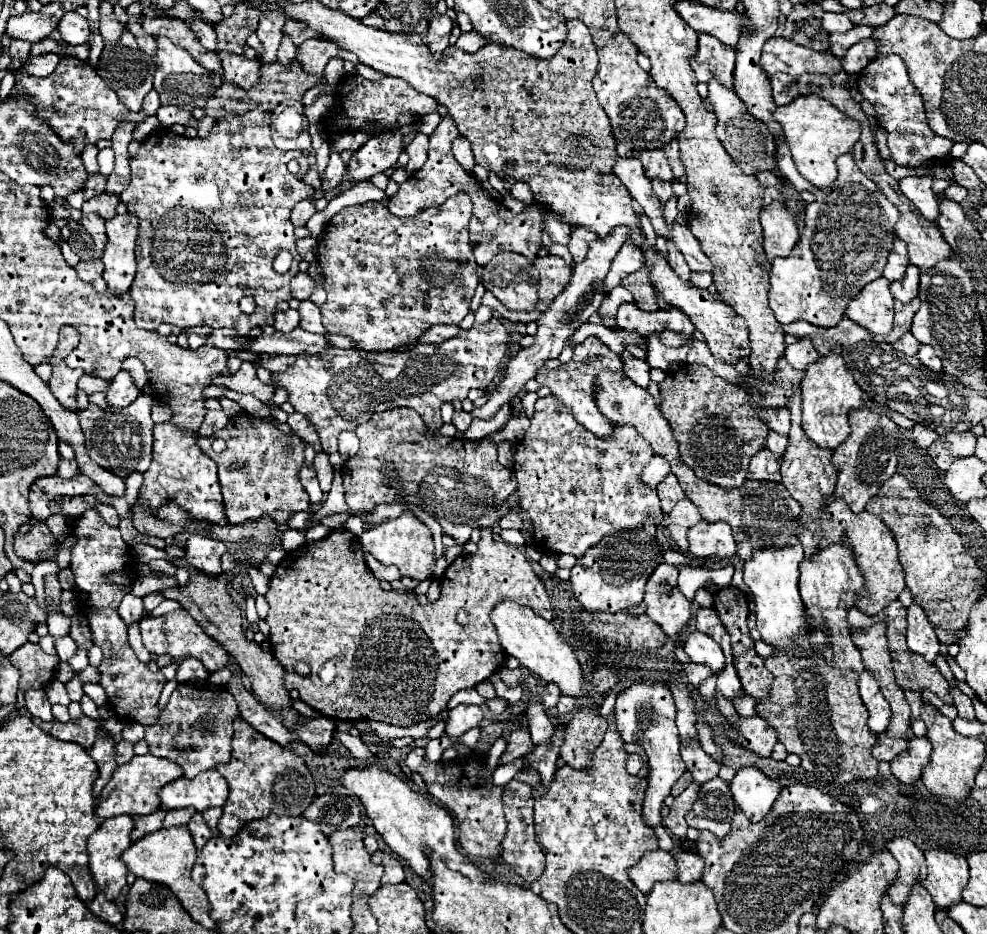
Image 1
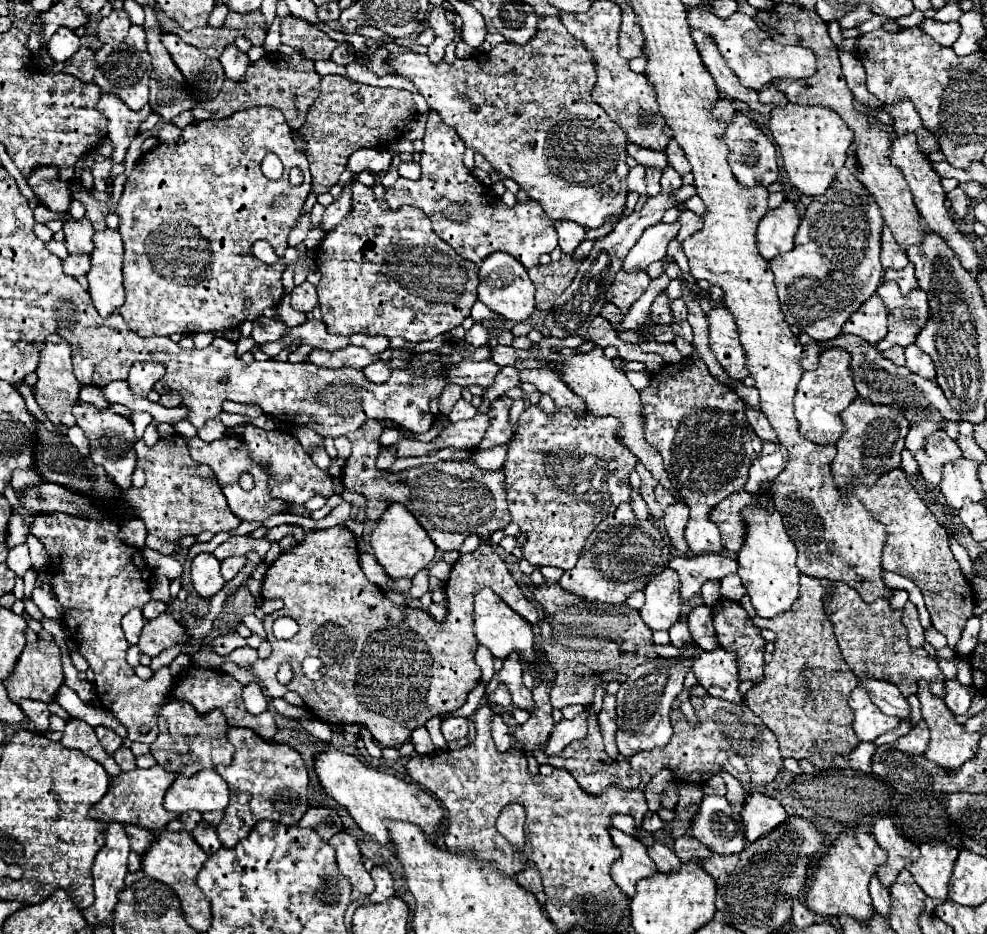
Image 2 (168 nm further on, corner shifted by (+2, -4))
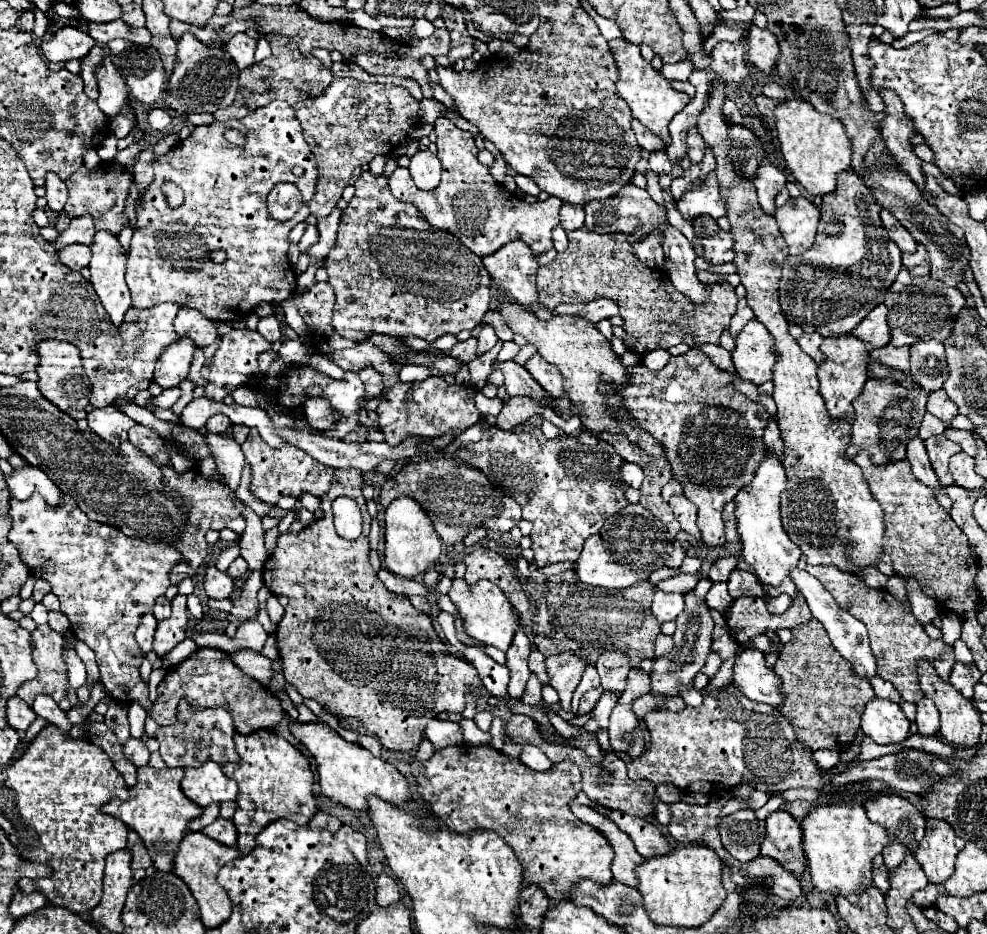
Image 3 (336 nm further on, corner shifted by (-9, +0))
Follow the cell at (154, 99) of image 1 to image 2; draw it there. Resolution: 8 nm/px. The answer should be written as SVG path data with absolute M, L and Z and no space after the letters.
M103 92L97 108L101 108L101 112L105 112L107 120L109 120L109 140L113 142L113 152L111 152L111 164L121 164L125 160L127 148L131 144L131 140L139 134L139 126L147 120L147 116L153 112L149 104L145 104L139 112L133 112L129 108L125 108L125 104L121 104L121 100L117 100L117 96L109 96L107 92Z

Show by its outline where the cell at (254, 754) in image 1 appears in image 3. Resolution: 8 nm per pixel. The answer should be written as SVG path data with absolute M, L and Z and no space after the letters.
M260 730L248 736L236 732L234 744L240 762L236 766L224 764L222 770L224 774L228 774L228 778L238 782L238 798L236 798L238 808L232 818L238 828L236 846L240 854L250 854L252 848L256 846L258 832L270 822L286 818L300 826L306 826L312 820L312 816L316 814L316 802L312 796L314 774L310 770L308 758L300 750L296 750L290 742L286 742L284 738L280 738L270 730Z

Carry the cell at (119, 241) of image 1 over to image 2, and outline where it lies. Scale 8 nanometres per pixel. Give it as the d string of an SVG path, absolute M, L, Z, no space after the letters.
M105 228L103 232L95 232L95 250L91 252L91 270L87 272L89 280L89 294L93 304L101 316L109 316L109 312L117 310L125 300L125 286L123 286L123 240L119 230Z

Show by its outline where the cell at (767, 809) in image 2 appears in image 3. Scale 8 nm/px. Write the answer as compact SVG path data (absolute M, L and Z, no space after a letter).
M774 812L766 818L766 838L762 842L762 856L776 860L798 880L806 870L806 856L802 850L800 824L788 812Z

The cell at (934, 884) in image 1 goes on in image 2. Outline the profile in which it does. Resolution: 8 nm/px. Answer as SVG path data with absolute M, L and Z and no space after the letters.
M927 842L921 846L921 856L907 870L929 898L949 898L949 880L953 876L953 864L957 850L943 842Z

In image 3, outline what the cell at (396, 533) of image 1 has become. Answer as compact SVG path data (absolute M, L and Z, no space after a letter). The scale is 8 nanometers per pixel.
M410 496L396 498L386 508L384 522L386 522L386 526L384 526L386 528L384 562L392 574L402 576L402 578L412 578L416 574L422 574L430 564L438 562L438 556L442 552L440 536L436 534L432 520L426 516L426 512L420 508L420 504L416 500L412 500Z

